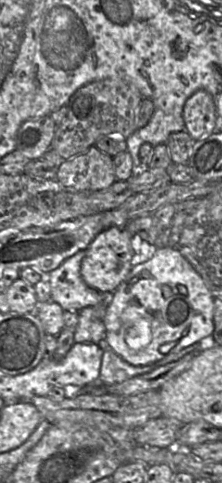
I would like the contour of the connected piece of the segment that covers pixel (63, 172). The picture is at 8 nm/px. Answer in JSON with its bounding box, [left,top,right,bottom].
[55,146,117,192]

